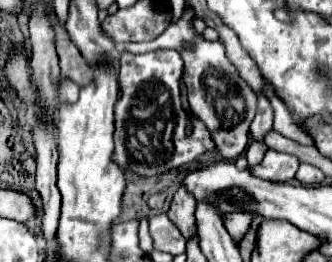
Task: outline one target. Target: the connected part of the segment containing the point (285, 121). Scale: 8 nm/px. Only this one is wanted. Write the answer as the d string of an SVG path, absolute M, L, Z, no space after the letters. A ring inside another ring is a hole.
M267 84L267 96L271 98L271 106L275 106L275 124L273 124L273 128L279 132L279 134L283 134L283 136L287 136L287 138L291 138L291 140L295 140L295 142L299 142L299 144L305 144L305 146L313 146L315 142L313 142L313 138L307 134L307 132L303 132L303 128L299 128L293 120L291 120L291 114L289 114L289 110L287 110L287 106L277 98L277 94L273 92L273 88Z

